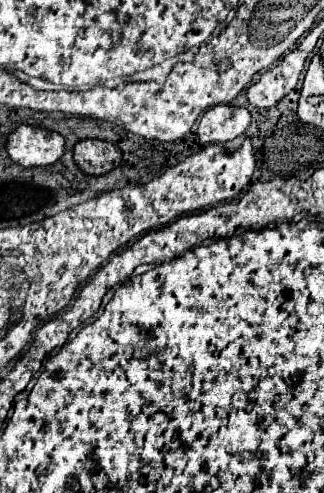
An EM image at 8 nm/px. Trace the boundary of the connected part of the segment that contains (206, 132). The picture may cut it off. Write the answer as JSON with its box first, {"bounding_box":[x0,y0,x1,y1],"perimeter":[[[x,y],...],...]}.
{"bounding_box":[197,105,251,143],"perimeter":[[[215,105],[199,121],[197,135],[201,143],[221,143],[239,137],[251,123],[251,113],[245,107]]]}

